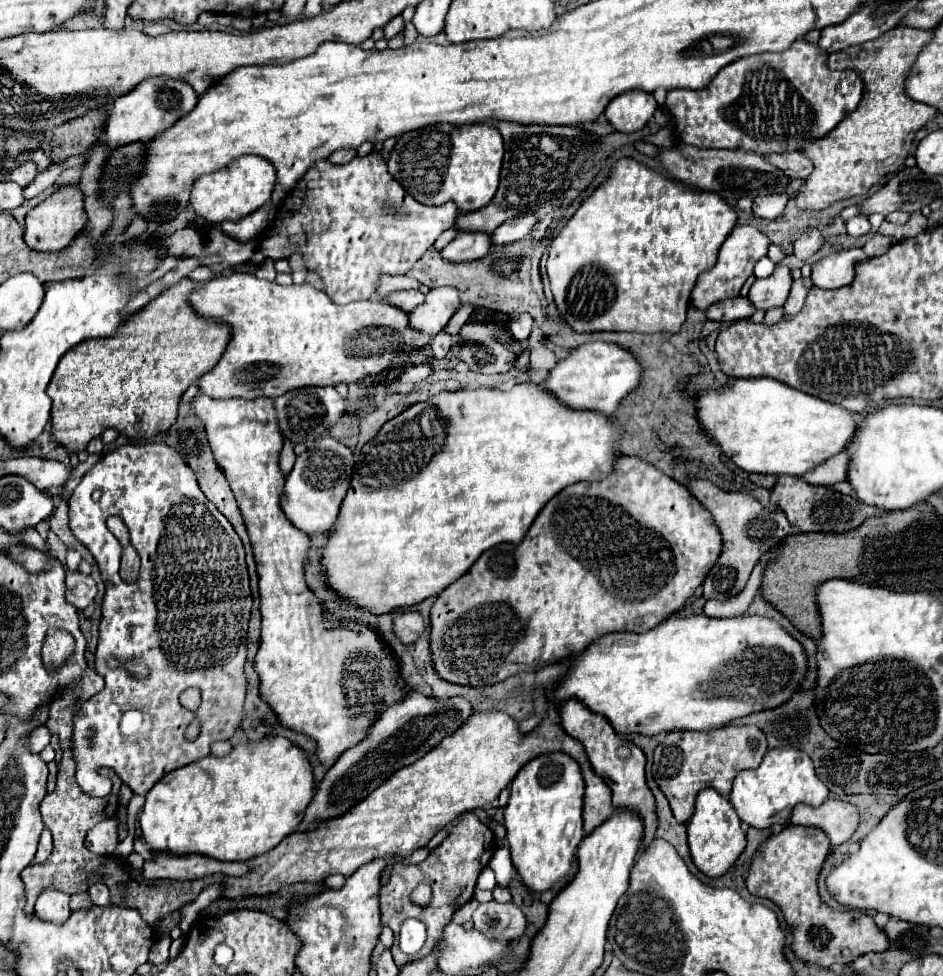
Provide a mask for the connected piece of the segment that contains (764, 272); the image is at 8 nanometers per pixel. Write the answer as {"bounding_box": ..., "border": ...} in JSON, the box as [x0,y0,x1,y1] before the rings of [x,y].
{"bounding_box":[754,257,774,277],"border":[[[762,257],[762,259],[756,263],[756,267],[754,267],[754,275],[756,275],[756,277],[768,277],[768,275],[772,273],[772,269],[774,269],[774,263],[772,263],[768,257]]]}

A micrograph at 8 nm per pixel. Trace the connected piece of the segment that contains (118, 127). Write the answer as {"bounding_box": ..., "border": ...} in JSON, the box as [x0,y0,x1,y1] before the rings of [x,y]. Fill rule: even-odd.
{"bounding_box":[104,77,198,149],"border":[[[156,77],[156,81],[144,81],[144,85],[138,85],[132,89],[132,93],[128,93],[128,97],[120,97],[120,101],[112,105],[104,131],[104,147],[114,149],[132,141],[150,141],[186,117],[196,103],[198,97],[190,85],[182,85],[180,81],[164,81],[164,77]]]}

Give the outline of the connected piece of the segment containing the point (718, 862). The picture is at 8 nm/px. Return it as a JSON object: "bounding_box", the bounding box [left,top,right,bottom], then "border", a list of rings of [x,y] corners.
{"bounding_box":[686,787,746,877],"border":[[[706,787],[698,793],[696,811],[686,827],[688,827],[688,847],[692,853],[692,861],[708,877],[724,875],[746,847],[746,835],[744,835],[746,827],[742,825],[740,817],[736,817],[730,799],[722,797],[712,787]]]}

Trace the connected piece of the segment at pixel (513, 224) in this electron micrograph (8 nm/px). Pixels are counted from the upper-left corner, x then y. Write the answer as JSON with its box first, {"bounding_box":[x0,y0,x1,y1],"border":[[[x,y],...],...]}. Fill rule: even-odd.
{"bounding_box":[492,215,540,243],"border":[[[524,215],[512,221],[506,221],[504,225],[500,225],[500,229],[496,229],[492,233],[492,241],[494,243],[512,243],[512,241],[520,241],[524,235],[528,235],[528,231],[540,221],[538,215]]]}

